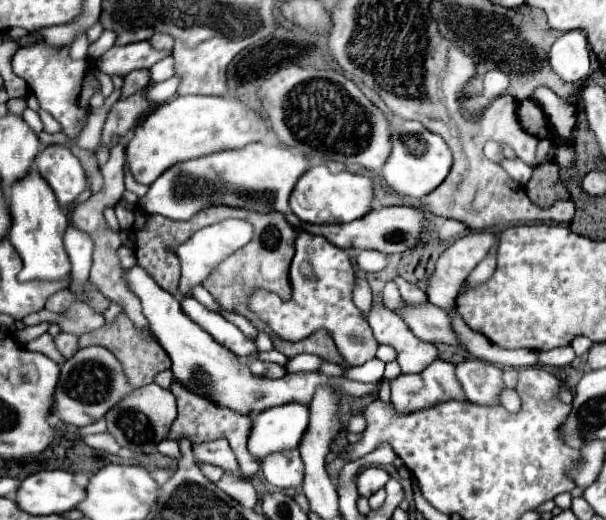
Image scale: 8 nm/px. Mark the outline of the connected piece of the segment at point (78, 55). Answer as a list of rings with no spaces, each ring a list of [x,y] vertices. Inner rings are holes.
[[[80,35],[80,37],[74,41],[72,57],[74,57],[74,59],[86,59],[86,57],[88,57],[88,41],[86,41],[84,35]]]

